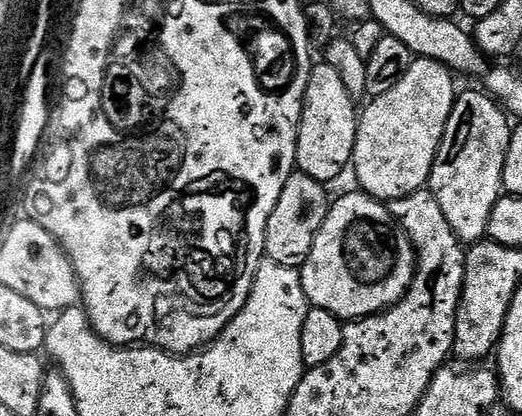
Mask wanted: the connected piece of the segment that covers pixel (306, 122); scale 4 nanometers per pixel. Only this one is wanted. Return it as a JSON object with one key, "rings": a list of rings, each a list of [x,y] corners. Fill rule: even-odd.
{"rings":[[[318,61],[311,66],[306,92],[302,98],[302,116],[298,122],[297,170],[324,185],[351,166],[358,132],[356,100],[348,93],[344,80],[332,65]]]}

